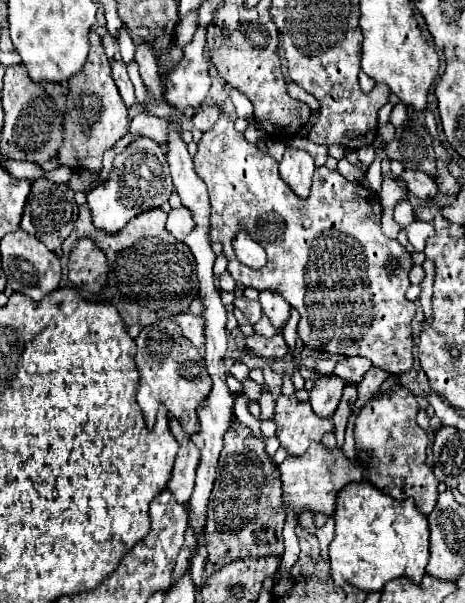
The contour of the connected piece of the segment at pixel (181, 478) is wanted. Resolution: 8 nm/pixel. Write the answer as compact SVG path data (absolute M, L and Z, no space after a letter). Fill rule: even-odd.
M170 420L170 430L180 444L176 454L176 464L172 470L172 478L168 482L168 490L174 494L178 504L186 504L190 500L190 492L194 488L194 472L198 468L198 450L194 442L182 432L178 420Z

